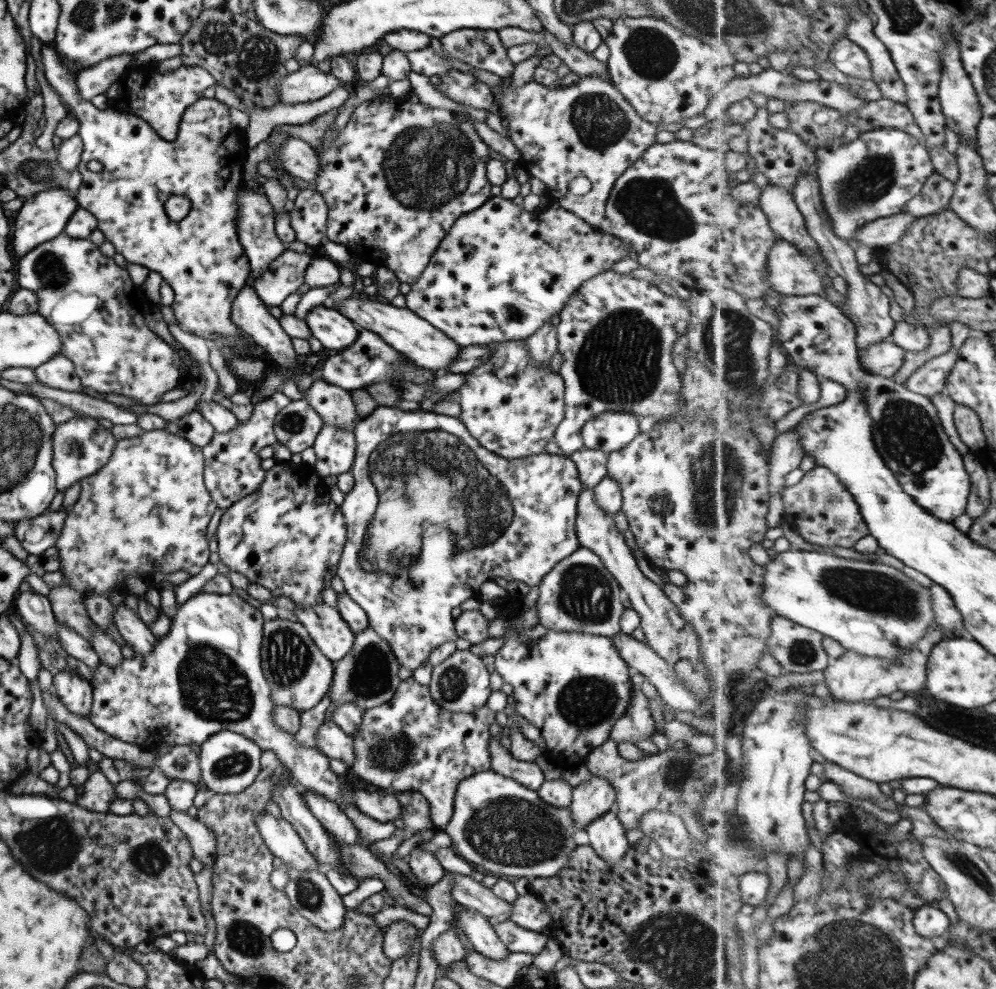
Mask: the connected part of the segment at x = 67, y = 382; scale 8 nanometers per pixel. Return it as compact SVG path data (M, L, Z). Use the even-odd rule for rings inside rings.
M62 354L39 364L33 371L37 380L50 388L70 392L82 392L84 388L76 374L74 363Z

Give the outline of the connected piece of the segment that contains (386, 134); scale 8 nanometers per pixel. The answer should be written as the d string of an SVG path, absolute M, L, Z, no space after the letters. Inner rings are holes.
M382 94L361 103L350 116L350 120L346 122L346 128L336 130L334 123L328 126L322 136L320 148L315 150L315 155L318 157L320 170L313 186L323 196L328 209L327 232L325 234L328 240L347 246L350 254L357 254L358 259L373 264L376 269L385 267L392 270L401 283L414 284L423 273L424 268L430 264L430 258L434 256L436 247L448 234L448 229L456 222L456 219L464 213L480 208L481 204L493 197L490 191L492 184L486 176L486 165L491 159L490 147L480 139L474 126L465 117L452 113L450 110L430 109L426 104L419 101L412 103L404 97Z

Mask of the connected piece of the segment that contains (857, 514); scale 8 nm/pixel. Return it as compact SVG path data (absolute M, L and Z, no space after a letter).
M818 466L800 484L786 488L782 495L786 522L807 542L829 548L856 548L864 538L873 535L856 497L830 468Z

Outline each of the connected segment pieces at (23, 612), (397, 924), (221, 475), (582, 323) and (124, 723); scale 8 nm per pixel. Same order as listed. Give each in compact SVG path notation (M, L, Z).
M31 592L21 593L15 612L24 624L27 622L45 638L59 638L57 622L53 615L52 604L47 597Z
M405 920L391 922L385 927L383 932L384 941L382 941L382 949L384 949L384 955L394 961L410 954L412 940L416 936L421 936L421 931Z
M280 390L263 401L254 402L253 413L248 420L239 422L228 432L215 432L213 439L203 446L204 483L217 508L226 510L260 488L266 471L261 467L262 459L258 452L265 446L276 444L273 429L276 415L292 401Z
M610 270L584 282L568 299L559 317L557 350L563 356L560 376L565 382L565 415L557 426L553 441L562 450L562 455L570 456L584 448L581 430L601 412L633 412L642 418L653 416L657 422L673 419L679 413L679 406L686 398L681 397L681 375L672 363L671 350L674 342L688 330L691 319L684 298L668 296L646 280Z
M198 593L195 596L192 596L190 600L178 606L170 630L162 639L157 640L154 650L148 656L141 656L136 652L134 659L123 658L123 661L118 666L106 666L101 662L96 668L92 668L93 678L91 678L90 684L93 686L93 703L88 718L96 728L101 730L101 732L104 732L117 740L122 740L122 742L140 745L141 747L141 744L158 742L158 736L160 736L159 741L162 745L178 746L194 743L200 746L204 744L212 734L216 734L221 730L237 732L238 734L242 734L242 736L246 736L246 738L255 741L262 750L272 749L278 755L278 758L286 765L286 768L290 770L291 775L297 780L300 788L311 790L328 800L333 800L340 806L340 782L338 780L338 775L334 773L330 769L330 765L328 765L330 758L320 752L318 748L313 747L312 749L306 749L306 747L298 745L296 739L294 739L294 735L280 730L273 723L275 721L273 720L273 710L276 706L270 698L270 687L264 678L261 665L261 644L263 641L263 626L265 621L265 618L258 608L254 608L254 606L248 604L246 600L235 593L228 595Z

